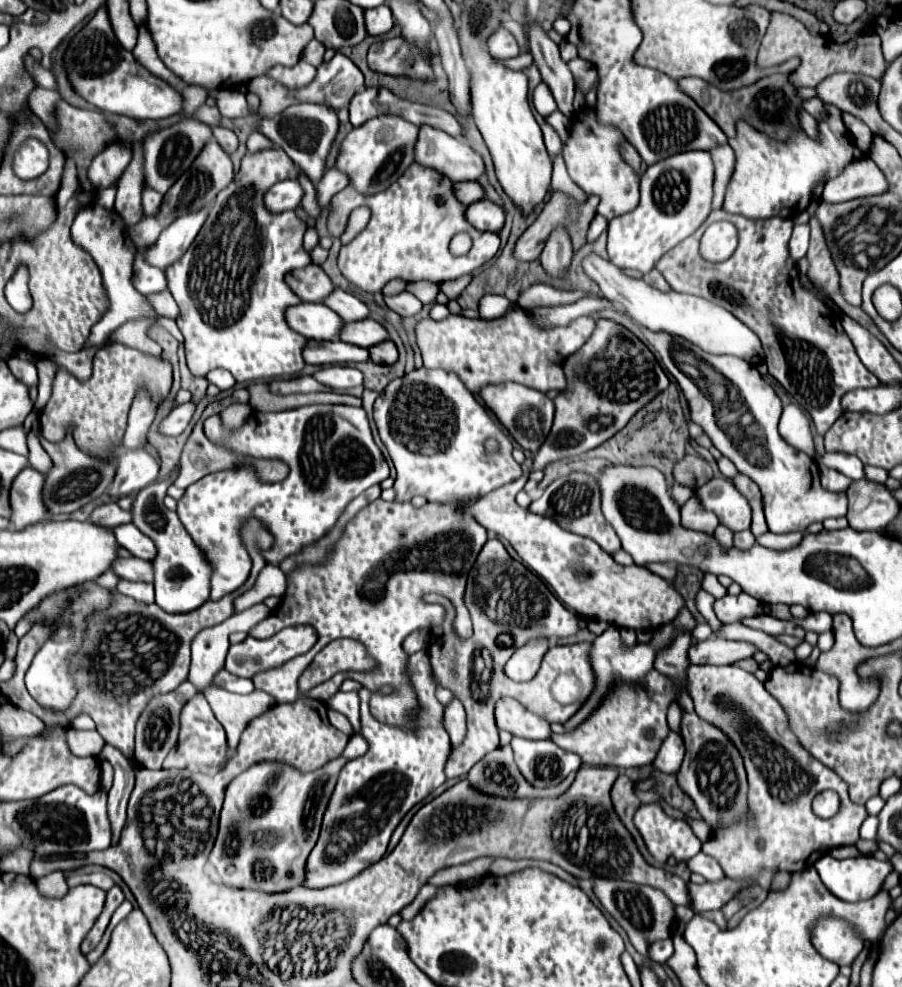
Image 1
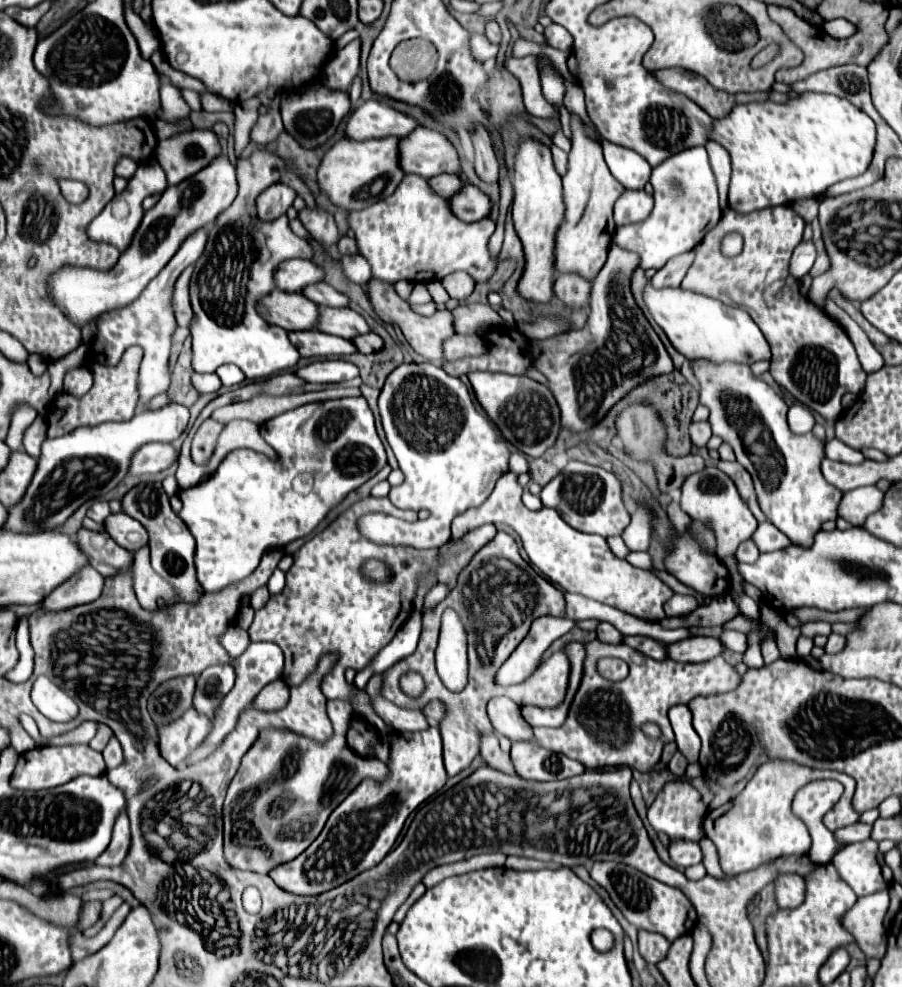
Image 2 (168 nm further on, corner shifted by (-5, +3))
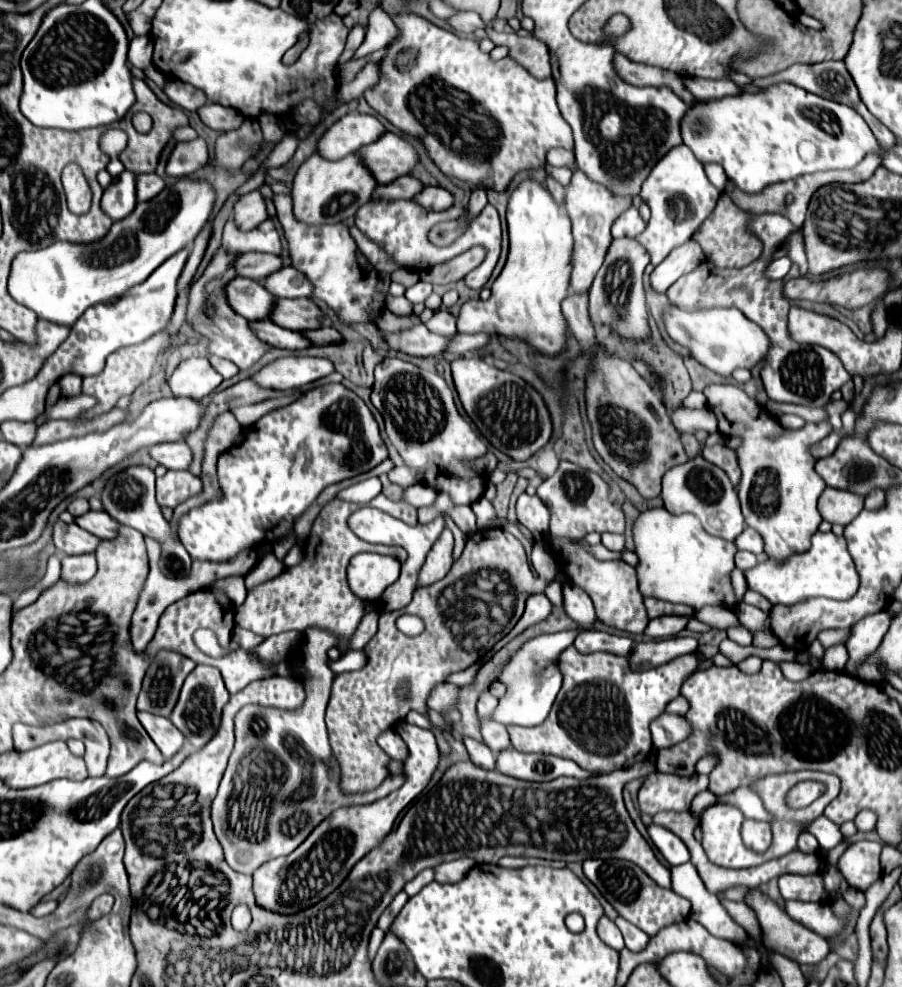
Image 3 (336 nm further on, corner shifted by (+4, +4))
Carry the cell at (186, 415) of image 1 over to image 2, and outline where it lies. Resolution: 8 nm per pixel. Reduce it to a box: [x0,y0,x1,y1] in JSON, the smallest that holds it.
[3,404,189,534]

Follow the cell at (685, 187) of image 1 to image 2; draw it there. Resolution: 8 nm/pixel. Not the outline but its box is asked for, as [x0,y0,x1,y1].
[613,146,721,268]

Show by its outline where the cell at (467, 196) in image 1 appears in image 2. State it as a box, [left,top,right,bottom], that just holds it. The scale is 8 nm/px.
[427,174,461,198]

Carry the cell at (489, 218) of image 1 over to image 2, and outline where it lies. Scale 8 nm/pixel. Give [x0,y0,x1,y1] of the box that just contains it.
[447,184,491,222]

